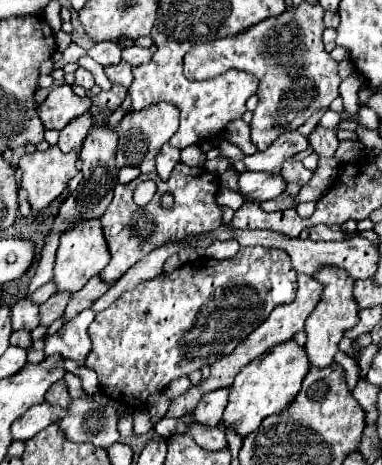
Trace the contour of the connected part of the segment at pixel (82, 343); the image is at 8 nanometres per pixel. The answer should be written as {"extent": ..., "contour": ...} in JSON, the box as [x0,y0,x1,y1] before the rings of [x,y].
{"extent":[46,308,94,364],"contour":[[[90,308],[68,320],[58,334],[46,336],[46,356],[58,352],[64,358],[76,360],[78,364],[84,364],[86,352],[90,352],[90,338],[88,338],[88,326],[94,320],[94,310]]]}

